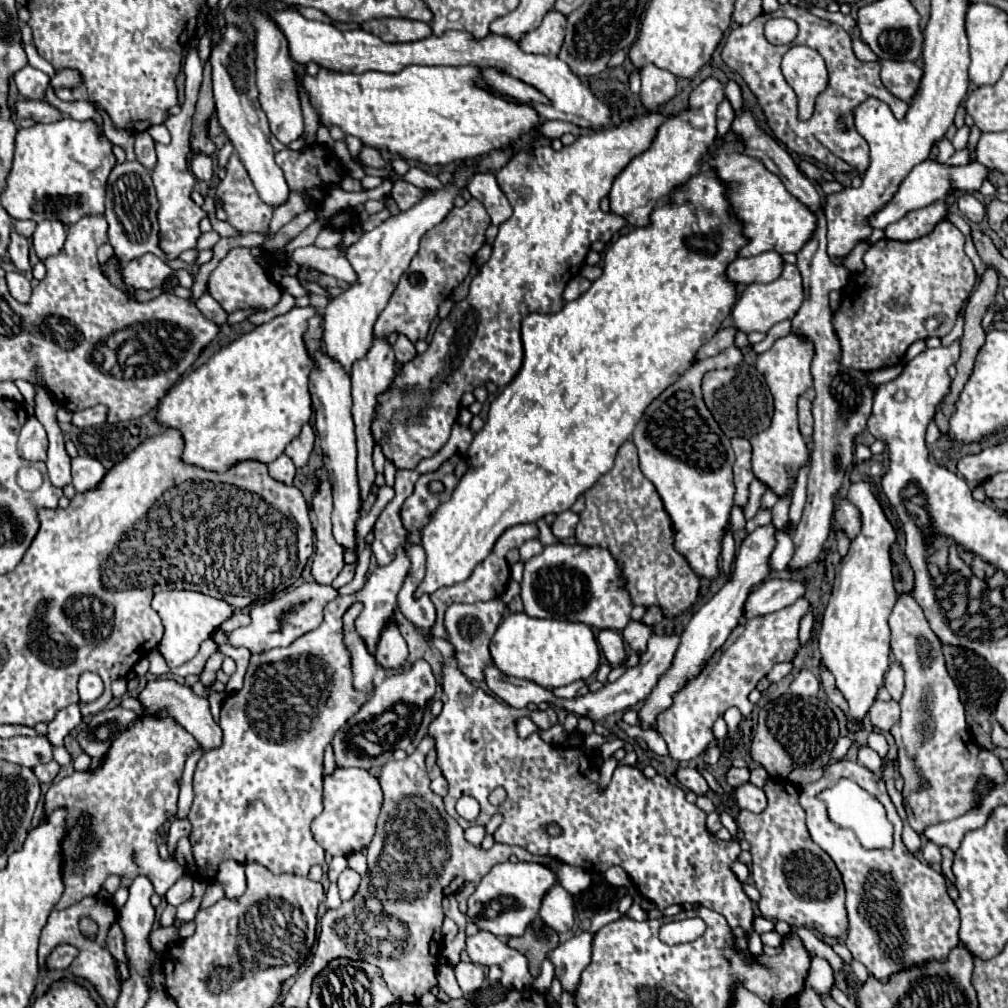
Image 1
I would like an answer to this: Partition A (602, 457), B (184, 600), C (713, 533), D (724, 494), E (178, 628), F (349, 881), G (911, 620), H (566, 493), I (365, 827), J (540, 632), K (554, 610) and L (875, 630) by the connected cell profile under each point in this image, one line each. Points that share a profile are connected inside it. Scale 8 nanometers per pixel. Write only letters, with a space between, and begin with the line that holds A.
A H
B E
C D
F
G
I
J
K
L

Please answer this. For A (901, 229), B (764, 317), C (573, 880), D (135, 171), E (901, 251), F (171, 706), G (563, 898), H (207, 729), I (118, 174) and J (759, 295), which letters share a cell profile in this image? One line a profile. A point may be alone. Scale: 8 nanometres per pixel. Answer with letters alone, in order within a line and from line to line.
A
B J
C
D I
E
F H
G

